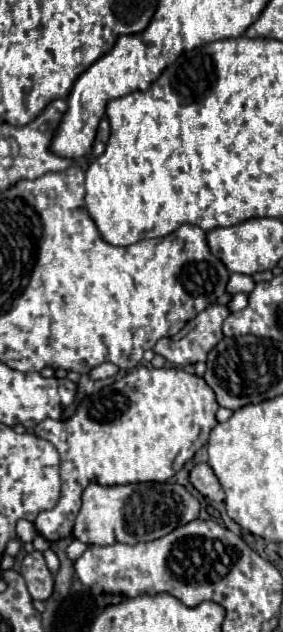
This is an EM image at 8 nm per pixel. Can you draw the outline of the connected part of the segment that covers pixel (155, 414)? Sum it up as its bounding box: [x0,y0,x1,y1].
[33,367,219,541]

